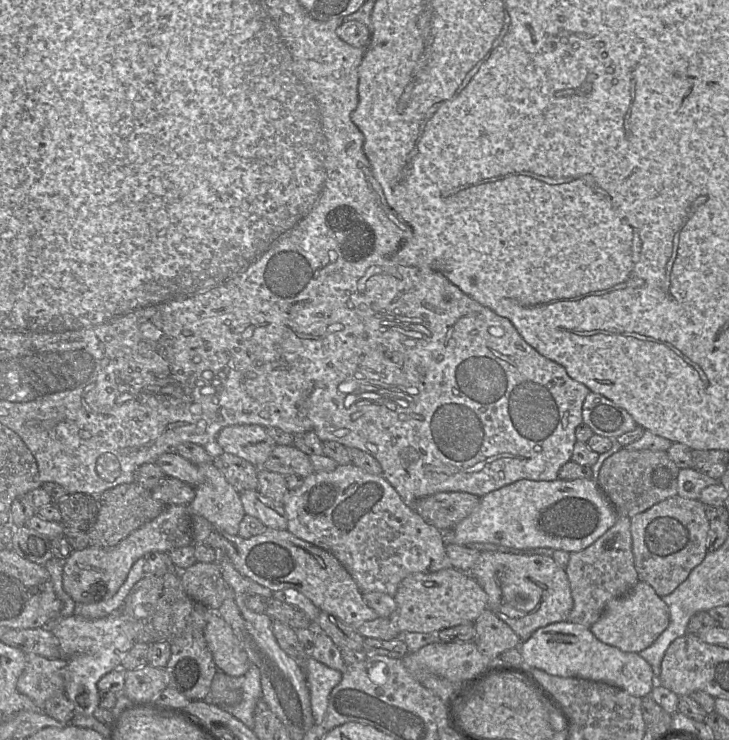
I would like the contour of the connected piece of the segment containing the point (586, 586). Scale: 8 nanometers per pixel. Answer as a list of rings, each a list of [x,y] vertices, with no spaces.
[[[618,516],[615,524],[594,543],[582,551],[571,552],[565,572],[573,598],[567,621],[590,628],[609,601],[625,595],[639,582],[632,551],[630,518]]]

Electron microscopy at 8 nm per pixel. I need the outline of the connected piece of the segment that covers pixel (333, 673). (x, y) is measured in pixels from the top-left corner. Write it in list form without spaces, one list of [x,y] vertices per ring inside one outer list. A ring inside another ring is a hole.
[[[307,656],[304,661],[299,662],[310,691],[314,723],[320,724],[327,711],[329,695],[333,688],[340,683],[342,672],[324,665],[311,656]]]

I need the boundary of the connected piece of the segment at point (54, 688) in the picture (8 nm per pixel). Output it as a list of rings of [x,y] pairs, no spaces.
[[[28,655],[26,666],[18,677],[18,692],[29,697],[42,710],[45,701],[65,693],[64,669],[66,659],[48,659]]]

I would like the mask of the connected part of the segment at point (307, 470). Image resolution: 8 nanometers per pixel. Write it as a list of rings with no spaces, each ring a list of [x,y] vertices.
[[[275,445],[269,458],[264,463],[263,467],[269,471],[280,473],[284,476],[290,474],[301,475],[306,477],[314,472],[309,456],[296,448],[295,446]]]

